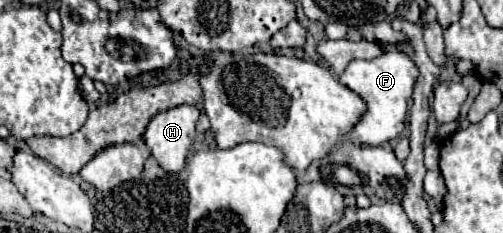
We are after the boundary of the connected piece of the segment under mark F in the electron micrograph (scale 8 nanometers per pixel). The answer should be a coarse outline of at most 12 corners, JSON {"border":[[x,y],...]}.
{"border":[[402,51],[350,61],[340,83],[368,105],[354,143],[384,145],[406,129],[418,77]]}

